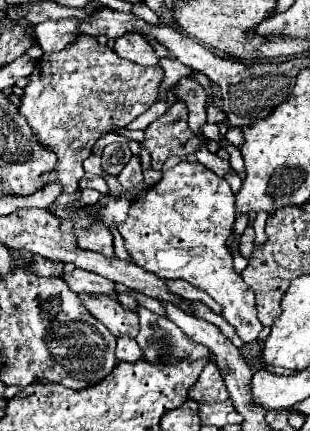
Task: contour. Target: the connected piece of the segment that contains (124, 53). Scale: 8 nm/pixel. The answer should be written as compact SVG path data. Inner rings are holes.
M121 35L121 39L115 39L113 49L121 59L129 59L137 65L157 65L159 63L159 57L155 55L151 45L141 35Z

